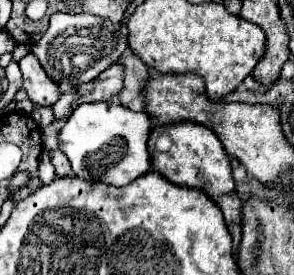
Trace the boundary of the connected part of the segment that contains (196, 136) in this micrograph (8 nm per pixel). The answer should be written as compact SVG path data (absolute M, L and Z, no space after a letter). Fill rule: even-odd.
M173 123L173 125L159 125L153 129L149 139L149 151L153 157L153 169L169 179L171 183L179 187L189 189L201 189L207 193L217 207L223 211L223 217L227 221L229 233L233 237L233 251L237 251L241 241L241 205L243 201L235 193L235 181L231 175L229 155L221 147L215 133L211 133L207 127L197 123Z

